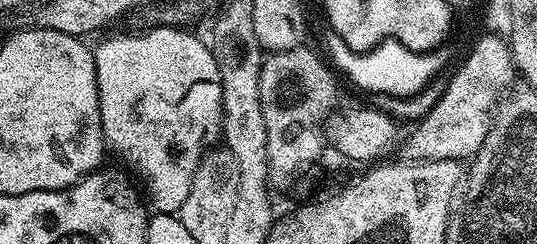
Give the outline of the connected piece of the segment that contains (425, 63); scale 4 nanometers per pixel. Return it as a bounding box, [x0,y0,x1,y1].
[324,28,452,96]

